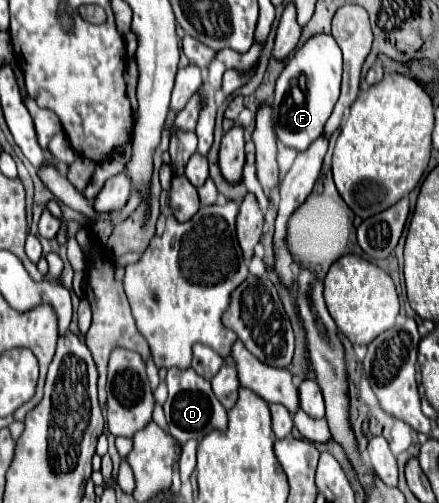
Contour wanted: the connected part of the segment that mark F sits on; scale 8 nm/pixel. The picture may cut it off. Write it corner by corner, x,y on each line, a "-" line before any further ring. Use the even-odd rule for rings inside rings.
332,35
310,37
288,61
282,75
276,81
276,97
272,103
272,113
276,121
276,137
298,151
308,149
322,131
324,121
328,121
342,81
342,53

